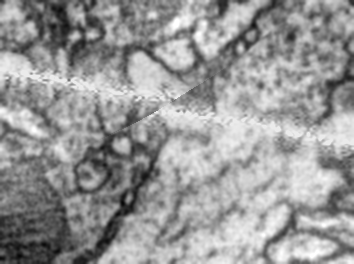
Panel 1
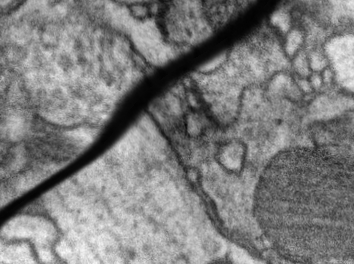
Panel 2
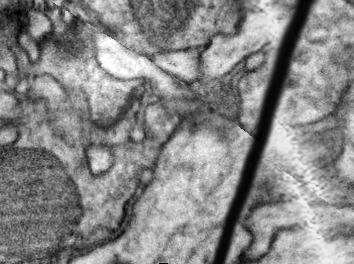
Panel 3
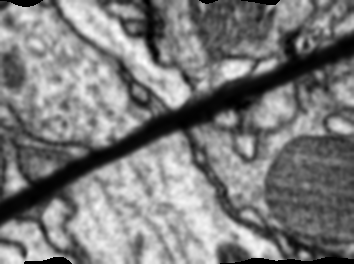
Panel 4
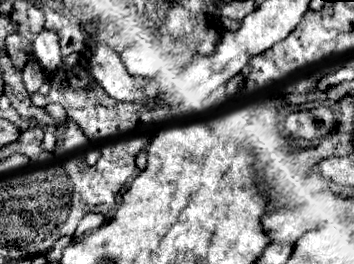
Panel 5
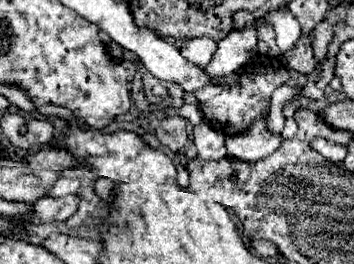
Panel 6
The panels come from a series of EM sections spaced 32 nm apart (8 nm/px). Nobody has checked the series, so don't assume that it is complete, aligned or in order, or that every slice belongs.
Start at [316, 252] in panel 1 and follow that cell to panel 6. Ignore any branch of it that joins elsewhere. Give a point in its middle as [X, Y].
[82, 257]

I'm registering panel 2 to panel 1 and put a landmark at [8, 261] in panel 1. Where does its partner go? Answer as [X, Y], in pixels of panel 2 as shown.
[315, 242]

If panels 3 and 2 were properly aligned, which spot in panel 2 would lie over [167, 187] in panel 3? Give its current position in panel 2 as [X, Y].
[171, 185]

